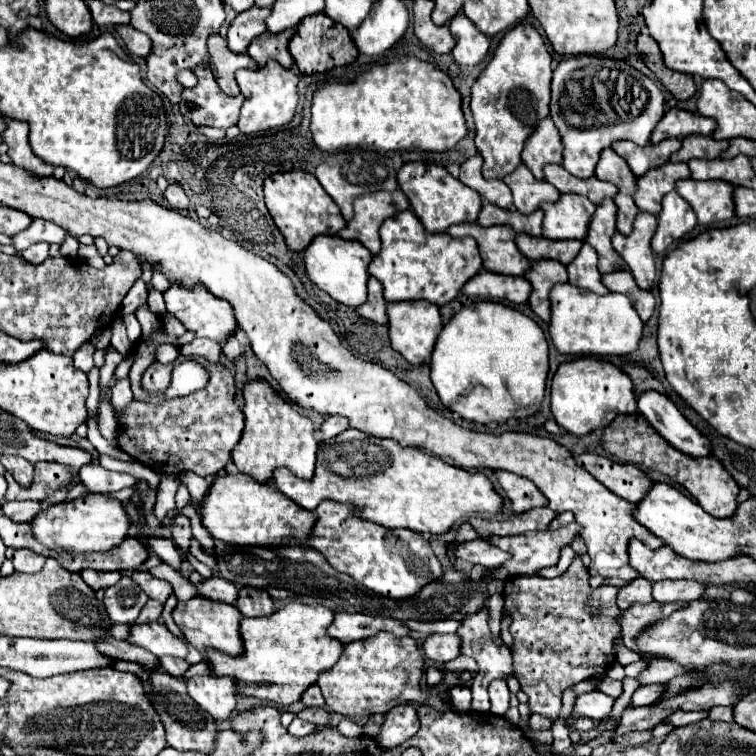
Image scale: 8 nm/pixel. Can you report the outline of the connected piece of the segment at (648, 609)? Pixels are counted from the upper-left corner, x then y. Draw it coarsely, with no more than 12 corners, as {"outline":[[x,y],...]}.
{"outline":[[636,604],[620,620],[624,644],[640,654],[636,638],[654,622],[686,608],[674,604]]}

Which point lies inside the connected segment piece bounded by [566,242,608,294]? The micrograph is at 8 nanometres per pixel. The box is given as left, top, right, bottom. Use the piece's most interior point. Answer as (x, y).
(582, 272)

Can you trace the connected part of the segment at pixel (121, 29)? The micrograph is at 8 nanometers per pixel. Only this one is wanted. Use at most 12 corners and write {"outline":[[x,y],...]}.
{"outline":[[116,26],[132,54],[150,54],[152,42],[144,32],[126,26]]}

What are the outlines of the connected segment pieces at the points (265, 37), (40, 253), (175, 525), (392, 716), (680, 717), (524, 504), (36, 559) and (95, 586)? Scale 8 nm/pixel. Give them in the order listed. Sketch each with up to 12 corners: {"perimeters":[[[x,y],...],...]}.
{"perimeters":[[[294,30],[264,32],[248,54],[264,66],[270,58],[284,68],[294,66],[288,42]],[[46,242],[32,244],[22,252],[30,264],[42,264],[48,258]],[[176,514],[170,530],[172,540],[188,554],[192,538],[190,520]],[[394,706],[376,744],[396,748],[418,728],[414,706]],[[674,712],[668,722],[686,726],[704,720],[708,712]],[[498,470],[516,514],[548,506],[528,478]],[[16,550],[16,572],[38,572],[46,558],[32,550]],[[82,570],[80,576],[92,590],[108,588],[120,572]]]}

